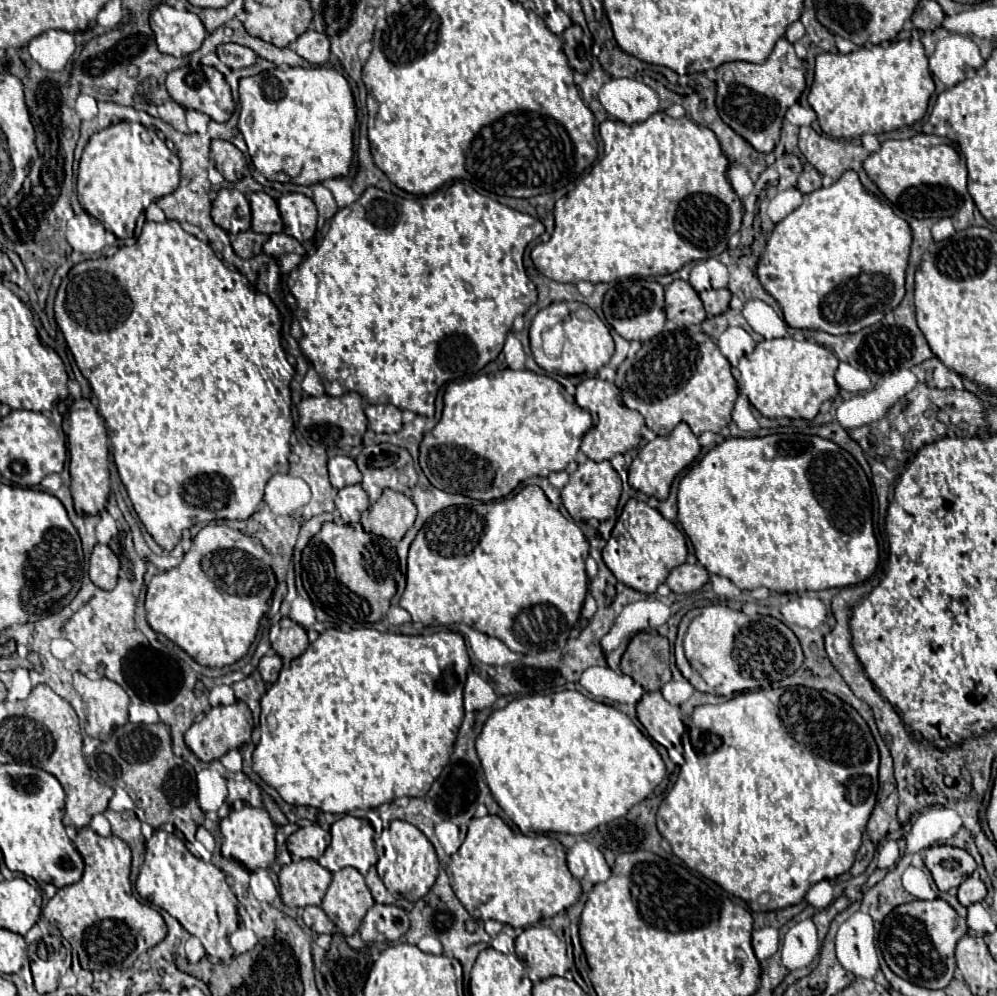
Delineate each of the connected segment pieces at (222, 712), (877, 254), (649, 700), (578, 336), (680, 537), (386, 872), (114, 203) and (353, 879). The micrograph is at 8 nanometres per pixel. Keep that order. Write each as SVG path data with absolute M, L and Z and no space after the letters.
M237 701L233 705L217 705L201 721L193 723L185 733L185 743L201 761L209 763L213 759L223 757L227 751L241 749L241 745L249 743L251 731L253 731L253 715L243 701Z
M845 171L831 187L821 187L821 189L813 191L813 193L803 195L801 207L797 207L781 223L775 225L773 233L769 235L767 247L765 247L765 251L763 251L761 259L759 259L757 275L759 275L759 281L765 287L765 291L771 293L777 299L777 303L781 305L787 325L797 327L797 329L821 329L821 331L827 331L831 335L857 333L857 331L861 331L865 327L871 327L877 321L881 321L891 309L895 309L901 303L901 299L905 295L905 269L907 269L907 259L909 259L909 247L911 247L911 227L909 227L909 223L905 219L897 217L887 201L879 199L873 193L869 193L861 185L861 181L859 181L855 171Z
M659 691L645 693L645 695L641 697L641 701L637 703L637 719L639 719L639 723L647 730L648 736L664 746L667 750L671 747L673 753L675 753L675 749L682 753L690 751L692 746L689 730L681 719L680 707L675 707L675 705L667 703Z
M563 301L541 309L531 321L529 339L537 365L547 373L561 375L596 375L603 365L607 365L615 351L615 343L607 325L597 317L591 307L577 301Z
M639 499L627 501L617 519L617 525L611 531L611 539L603 549L603 561L615 575L615 579L641 593L655 593L657 585L661 585L667 579L671 569L685 563L685 557L685 535L657 509L649 507Z
M393 821L382 831L375 845L378 854L376 870L395 899L405 897L407 901L417 901L429 893L431 885L437 879L439 861L433 845L415 825L407 821Z
M127 121L109 125L87 141L79 163L77 196L81 207L121 241L133 237L135 221L149 203L179 187L179 157L155 131L151 131L151 139L147 135L143 125Z
M345 867L333 873L333 881L323 897L321 909L343 931L343 935L349 937L359 929L371 905L373 897L363 875L353 867Z

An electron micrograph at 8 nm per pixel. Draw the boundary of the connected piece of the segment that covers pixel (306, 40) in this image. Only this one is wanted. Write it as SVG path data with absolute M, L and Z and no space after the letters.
M309 29L297 37L295 53L313 65L323 65L329 61L329 39L323 33Z

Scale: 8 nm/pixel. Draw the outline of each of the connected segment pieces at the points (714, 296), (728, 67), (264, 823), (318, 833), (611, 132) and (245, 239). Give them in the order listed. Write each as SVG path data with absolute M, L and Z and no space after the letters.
M711 289L705 295L701 293L701 301L703 301L707 313L721 315L721 313L725 313L729 309L731 293L729 293L729 289Z
M781 37L769 59L761 65L743 61L719 65L715 85L715 103L723 123L729 125L735 133L739 133L753 149L761 153L771 153L779 143L781 123L787 109L797 103L805 89L805 65L795 55L793 45L785 37Z
M245 805L239 811L231 811L223 821L221 821L221 835L223 835L223 847L221 853L227 859L235 859L241 863L245 869L267 869L277 855L275 847L275 823L271 821L269 813L265 809L257 809L251 805Z
M319 825L301 827L287 839L287 849L299 859L319 859L329 845L329 833Z
M657 111L655 115L651 115L647 121L643 123L635 123L635 125L623 125L621 121L603 121L601 127L601 139L605 143L605 157L593 165L590 173L583 177L576 185L571 193L567 193L565 197L561 197L554 205L555 227L551 239L547 243L541 243L537 249L533 249L531 259L535 263L535 267L549 279L559 281L559 283L579 283L579 281L589 281L589 283L614 282L621 277L648 277L662 276L667 273L675 273L679 271L683 265L691 263L691 261L699 261L699 259L707 259L707 257L717 257L721 255L727 245L731 235L735 235L741 227L741 199L737 197L737 193L733 191L731 183L727 181L727 167L729 161L721 151L721 145L715 137L715 133L703 125L697 125L695 121L691 121L689 117L679 117L673 119L663 111Z
M249 229L249 231L237 233L235 239L231 241L231 245L233 245L233 251L235 251L239 257L243 257L243 259L251 259L251 257L255 257L255 255L261 253L263 243L265 243L267 239L269 239L267 235L263 235L263 233L255 233L255 231Z

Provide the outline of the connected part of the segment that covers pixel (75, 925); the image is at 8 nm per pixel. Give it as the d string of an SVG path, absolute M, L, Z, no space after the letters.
M83 827L75 837L75 847L85 861L83 877L81 877L81 881L77 881L73 885L57 889L55 897L49 899L47 907L43 909L43 917L47 917L49 923L53 923L61 931L61 935L71 943L71 949L79 955L79 963L83 969L87 969L87 971L123 971L123 969L129 969L129 967L133 967L133 963L137 961L137 957L141 953L149 951L153 945L157 945L165 939L167 925L155 909L141 905L133 897L133 887L129 881L131 849L125 841L121 841L115 835L101 837L91 827Z

